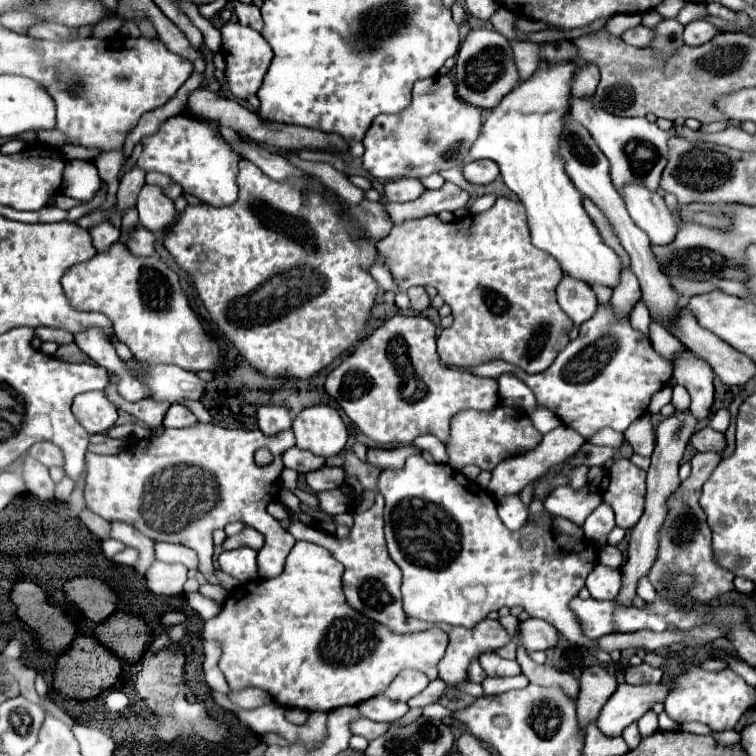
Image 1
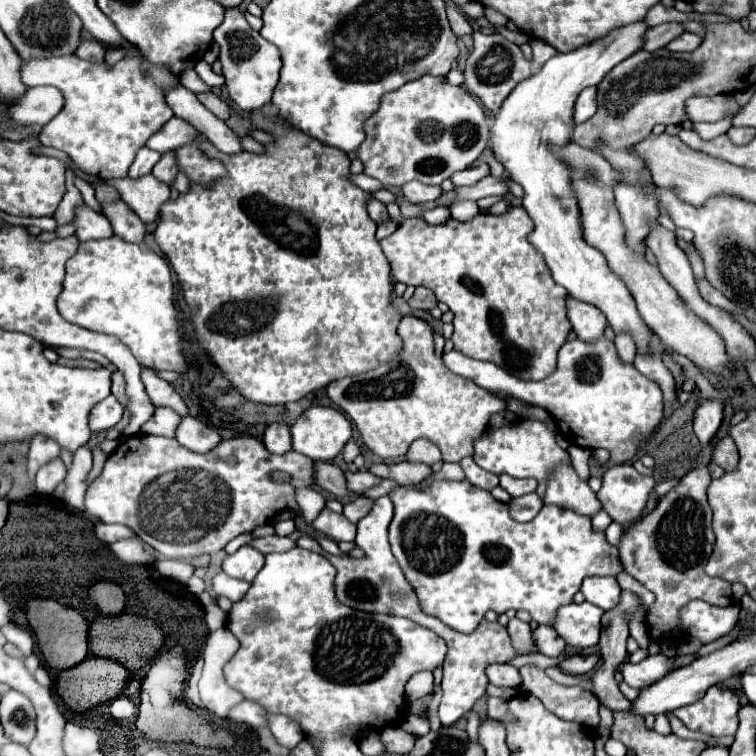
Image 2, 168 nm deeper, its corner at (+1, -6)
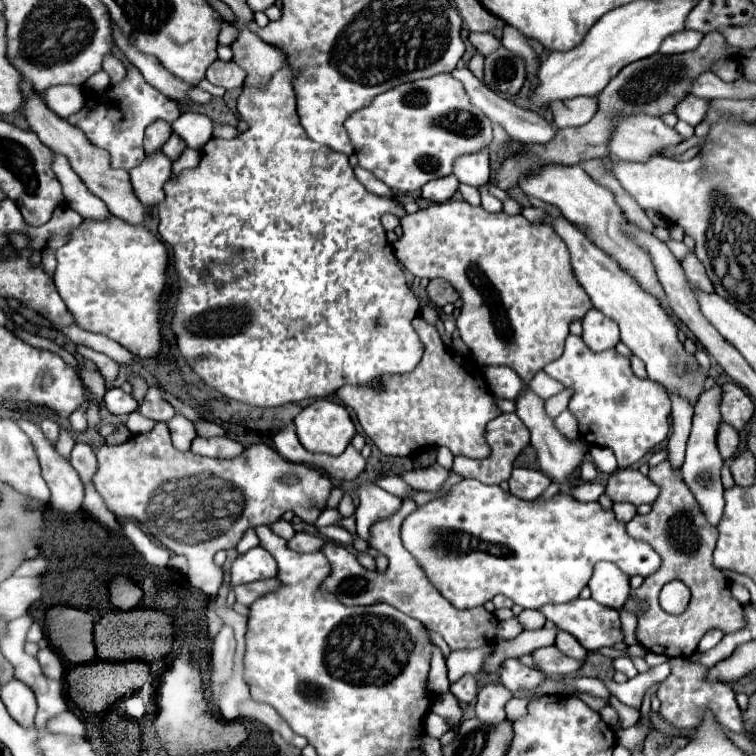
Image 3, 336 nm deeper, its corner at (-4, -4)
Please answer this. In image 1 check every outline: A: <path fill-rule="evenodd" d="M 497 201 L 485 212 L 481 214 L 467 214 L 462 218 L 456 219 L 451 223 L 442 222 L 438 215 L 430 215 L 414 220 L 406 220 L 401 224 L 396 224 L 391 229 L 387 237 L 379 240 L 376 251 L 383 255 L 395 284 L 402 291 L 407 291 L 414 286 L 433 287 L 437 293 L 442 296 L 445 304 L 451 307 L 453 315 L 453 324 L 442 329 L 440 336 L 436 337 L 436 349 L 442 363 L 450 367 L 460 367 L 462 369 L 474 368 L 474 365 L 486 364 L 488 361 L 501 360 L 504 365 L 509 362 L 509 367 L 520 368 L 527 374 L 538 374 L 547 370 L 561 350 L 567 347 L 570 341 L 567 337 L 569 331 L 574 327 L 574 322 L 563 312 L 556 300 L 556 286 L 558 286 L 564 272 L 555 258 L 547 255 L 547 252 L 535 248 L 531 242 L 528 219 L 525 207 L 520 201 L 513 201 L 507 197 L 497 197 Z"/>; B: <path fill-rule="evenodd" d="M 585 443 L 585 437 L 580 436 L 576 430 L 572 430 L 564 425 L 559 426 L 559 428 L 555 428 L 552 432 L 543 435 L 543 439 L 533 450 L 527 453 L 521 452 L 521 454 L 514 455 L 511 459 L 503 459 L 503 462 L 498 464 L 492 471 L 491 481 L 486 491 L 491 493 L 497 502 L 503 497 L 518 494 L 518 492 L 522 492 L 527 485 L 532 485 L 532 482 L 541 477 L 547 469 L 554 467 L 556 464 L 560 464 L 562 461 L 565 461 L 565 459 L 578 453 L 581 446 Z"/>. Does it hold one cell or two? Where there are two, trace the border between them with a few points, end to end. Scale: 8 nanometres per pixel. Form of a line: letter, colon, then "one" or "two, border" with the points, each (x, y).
A: one
B: one

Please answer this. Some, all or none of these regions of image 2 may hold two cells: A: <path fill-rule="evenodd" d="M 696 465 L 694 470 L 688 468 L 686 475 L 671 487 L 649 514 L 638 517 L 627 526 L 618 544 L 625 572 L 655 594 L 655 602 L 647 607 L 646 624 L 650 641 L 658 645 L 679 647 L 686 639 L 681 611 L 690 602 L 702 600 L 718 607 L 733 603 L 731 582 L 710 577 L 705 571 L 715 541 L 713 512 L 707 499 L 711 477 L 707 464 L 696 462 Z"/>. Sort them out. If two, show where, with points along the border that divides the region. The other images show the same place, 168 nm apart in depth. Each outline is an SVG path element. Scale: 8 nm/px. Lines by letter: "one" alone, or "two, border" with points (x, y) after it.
A: one

